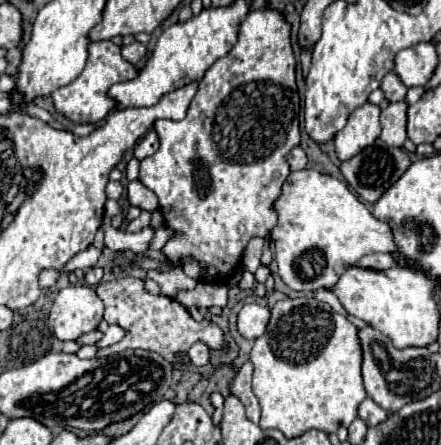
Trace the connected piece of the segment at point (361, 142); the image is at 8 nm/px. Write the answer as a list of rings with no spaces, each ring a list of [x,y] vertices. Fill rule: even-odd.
[[[364,103],[348,115],[346,125],[336,133],[334,145],[340,161],[358,155],[364,147],[372,145],[380,135],[380,109],[378,105]]]

